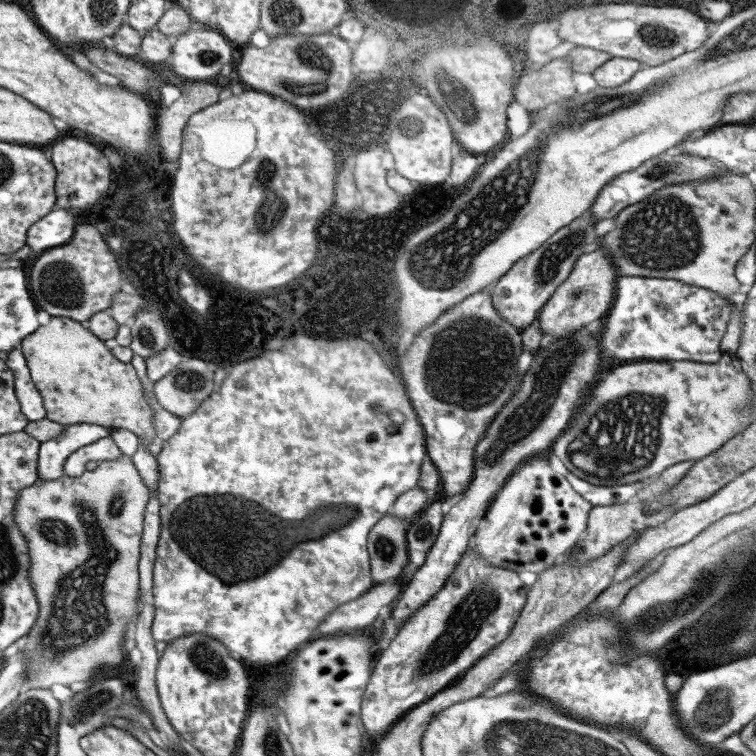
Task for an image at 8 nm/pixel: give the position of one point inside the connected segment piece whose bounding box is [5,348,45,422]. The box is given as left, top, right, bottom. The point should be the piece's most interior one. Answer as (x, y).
(30, 402)

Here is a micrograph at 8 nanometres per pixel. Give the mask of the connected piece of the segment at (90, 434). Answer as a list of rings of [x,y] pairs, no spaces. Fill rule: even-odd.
[[[98,424],[64,425],[64,431],[55,438],[40,442],[37,457],[37,476],[41,480],[55,480],[62,476],[65,459],[81,446],[109,437],[111,429]]]

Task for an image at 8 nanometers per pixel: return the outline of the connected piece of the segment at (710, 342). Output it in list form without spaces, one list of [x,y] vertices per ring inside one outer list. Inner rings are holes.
[[[617,276],[612,303],[602,321],[601,353],[607,360],[690,361],[713,364],[721,359],[719,342],[725,334],[729,313],[733,308],[731,296],[719,296],[712,290],[691,286],[677,279]]]

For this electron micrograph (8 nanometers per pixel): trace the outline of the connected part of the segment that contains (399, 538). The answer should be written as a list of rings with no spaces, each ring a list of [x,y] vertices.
[[[386,514],[369,529],[366,540],[373,583],[397,580],[408,562],[405,533],[410,520]]]

